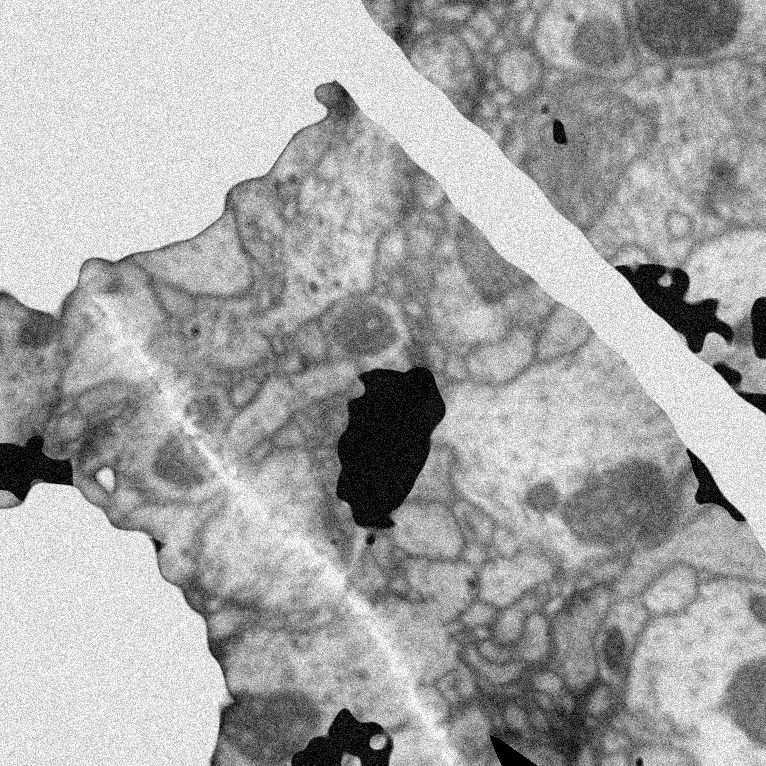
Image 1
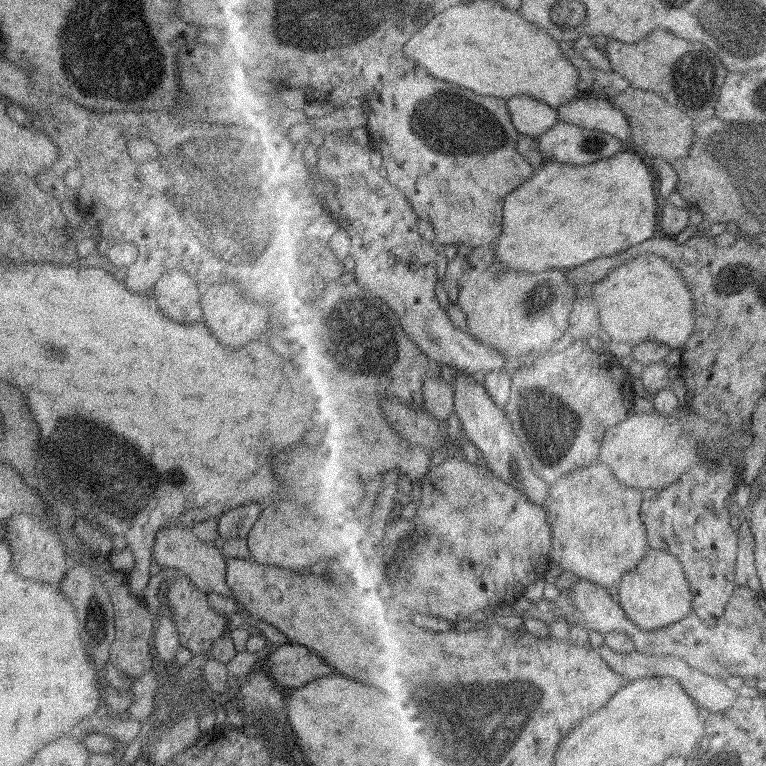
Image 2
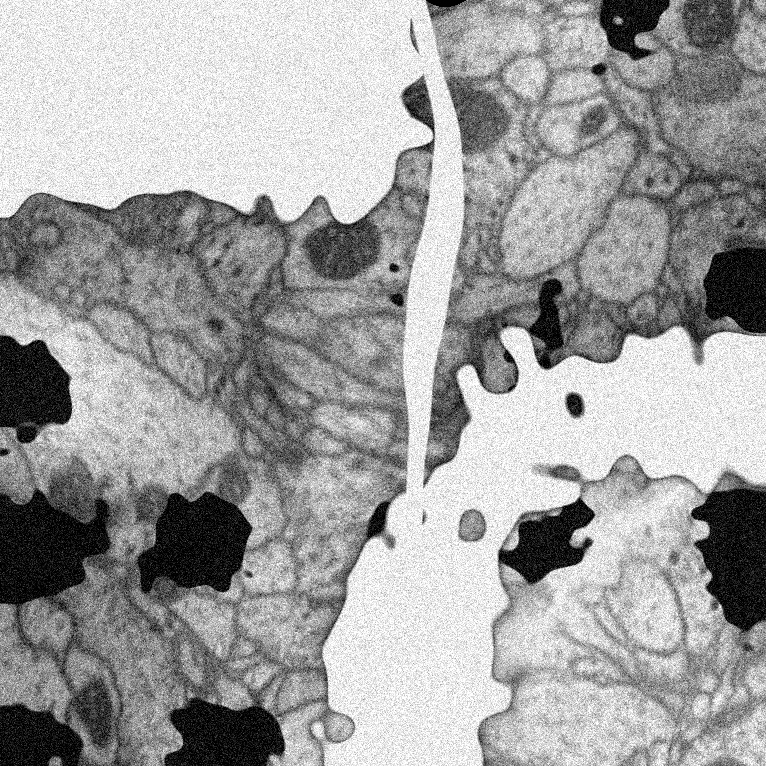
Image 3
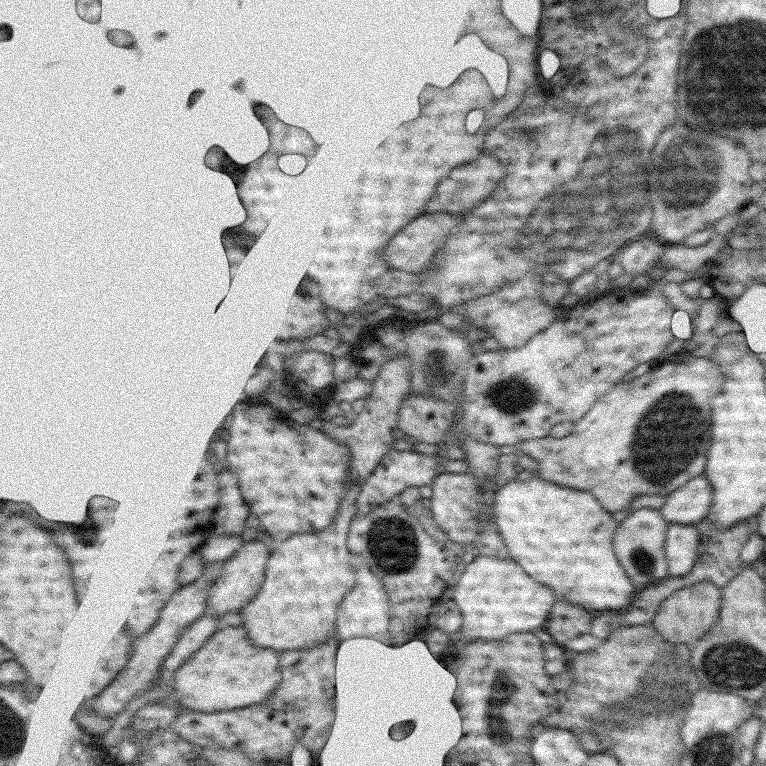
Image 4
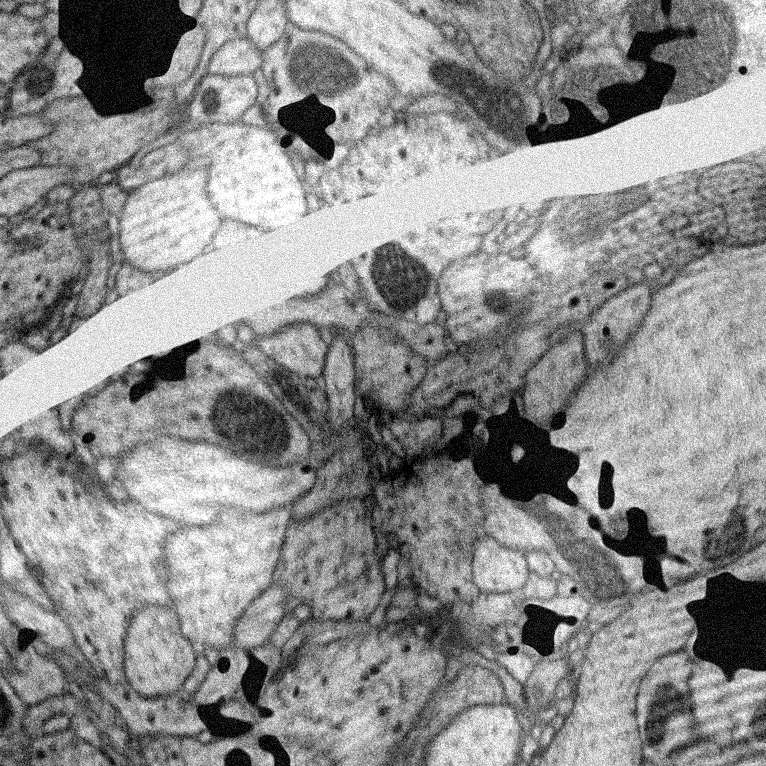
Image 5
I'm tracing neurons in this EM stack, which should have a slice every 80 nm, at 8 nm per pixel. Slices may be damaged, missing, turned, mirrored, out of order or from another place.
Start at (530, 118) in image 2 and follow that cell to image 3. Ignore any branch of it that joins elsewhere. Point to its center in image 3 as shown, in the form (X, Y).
(525, 77)

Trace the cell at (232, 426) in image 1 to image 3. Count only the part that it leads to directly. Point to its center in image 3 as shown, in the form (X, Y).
(500, 366)

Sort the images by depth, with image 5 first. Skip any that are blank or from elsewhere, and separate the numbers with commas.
5, 3, 4, 1, 2

